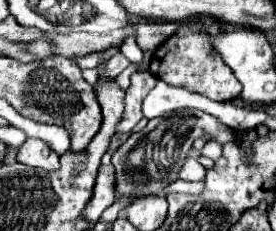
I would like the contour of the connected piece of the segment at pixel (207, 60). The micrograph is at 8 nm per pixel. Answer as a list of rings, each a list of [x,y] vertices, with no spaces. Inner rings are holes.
[[[183,29],[177,37],[171,37],[159,51],[153,53],[151,59],[151,73],[171,85],[187,87],[189,91],[201,93],[213,101],[231,101],[239,97],[239,81],[231,75],[231,69],[215,55],[211,47],[211,39],[201,31],[187,31]]]

